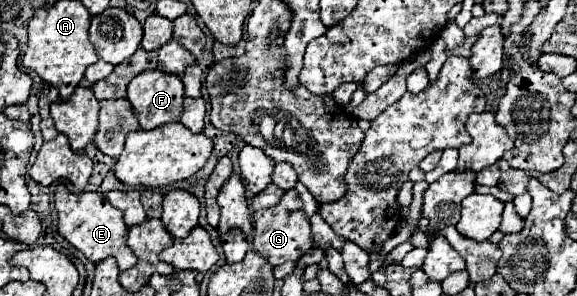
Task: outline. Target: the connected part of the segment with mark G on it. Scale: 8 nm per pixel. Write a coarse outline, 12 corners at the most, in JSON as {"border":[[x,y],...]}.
{"border":[[296,189],[254,213],[252,247],[273,266],[312,247]]}

